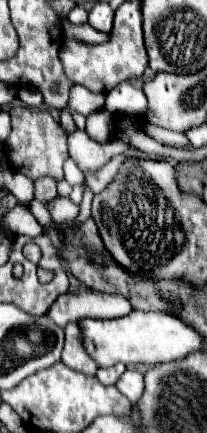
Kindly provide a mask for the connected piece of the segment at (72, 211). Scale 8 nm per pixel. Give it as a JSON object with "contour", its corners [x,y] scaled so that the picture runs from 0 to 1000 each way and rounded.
{"contour":[[[280,453],[237,467],[237,490],[246,490],[256,513],[275,513],[275,517],[343,513],[382,499],[382,471],[343,467],[333,455]]]}

